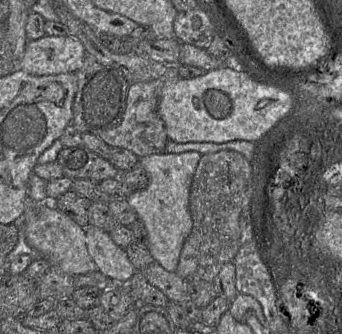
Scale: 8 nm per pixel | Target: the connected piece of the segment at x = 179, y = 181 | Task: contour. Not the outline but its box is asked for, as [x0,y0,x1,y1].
[127,151,201,272]

